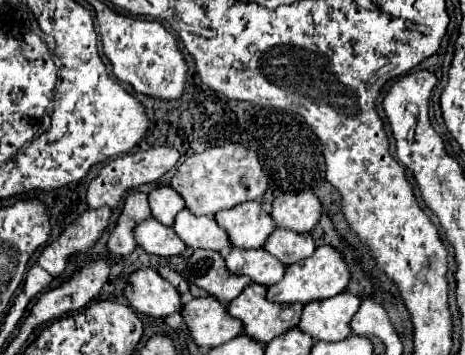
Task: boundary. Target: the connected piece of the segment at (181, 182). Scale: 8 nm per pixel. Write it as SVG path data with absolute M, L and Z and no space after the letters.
M231 142L221 148L207 148L201 154L189 156L171 180L173 190L185 200L185 208L197 216L213 216L219 210L233 208L247 200L259 200L267 188L267 176L255 156L245 146Z

